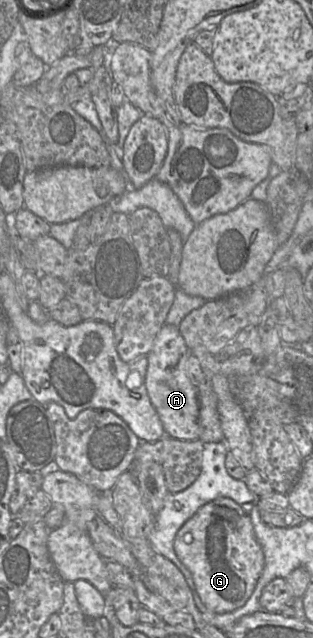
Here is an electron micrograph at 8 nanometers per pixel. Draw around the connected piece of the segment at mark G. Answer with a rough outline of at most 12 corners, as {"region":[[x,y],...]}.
{"region":[[203,505],[174,540],[214,613],[252,595],[264,568],[250,517]]}

